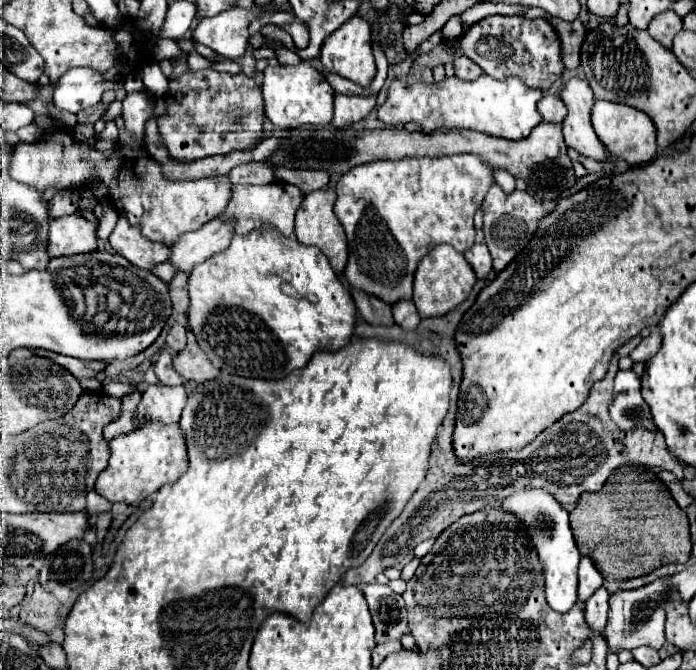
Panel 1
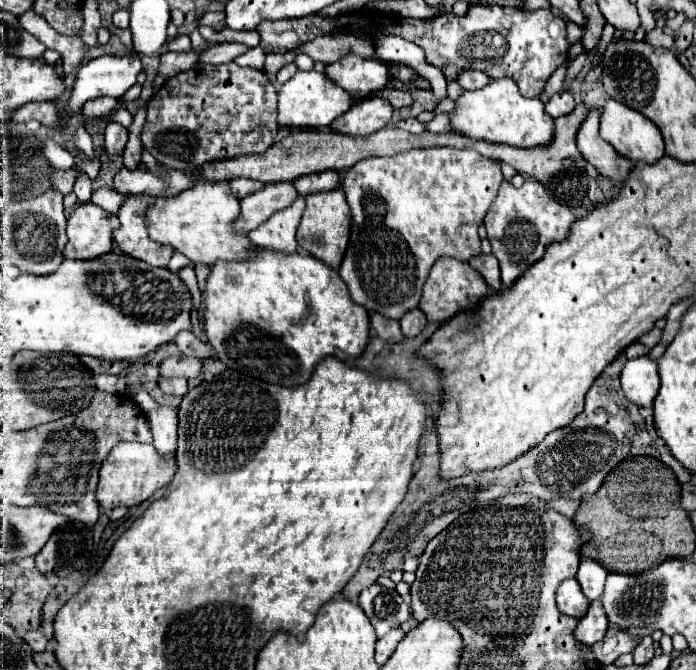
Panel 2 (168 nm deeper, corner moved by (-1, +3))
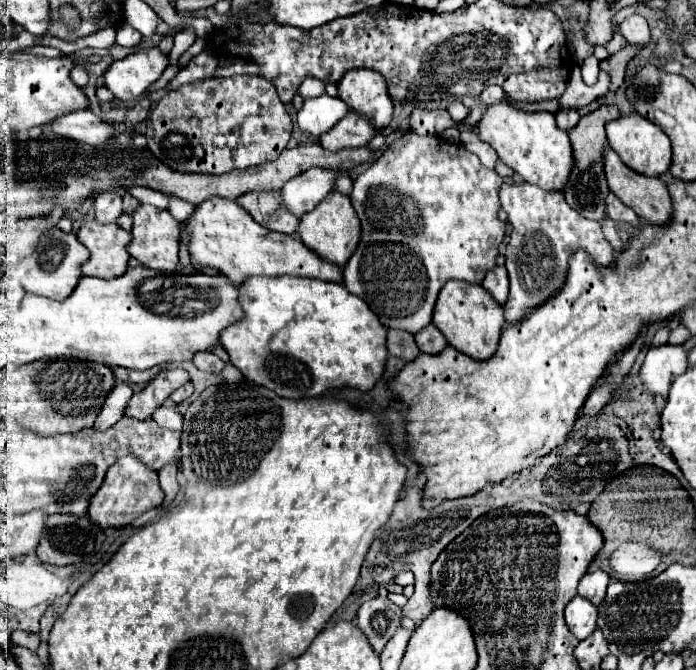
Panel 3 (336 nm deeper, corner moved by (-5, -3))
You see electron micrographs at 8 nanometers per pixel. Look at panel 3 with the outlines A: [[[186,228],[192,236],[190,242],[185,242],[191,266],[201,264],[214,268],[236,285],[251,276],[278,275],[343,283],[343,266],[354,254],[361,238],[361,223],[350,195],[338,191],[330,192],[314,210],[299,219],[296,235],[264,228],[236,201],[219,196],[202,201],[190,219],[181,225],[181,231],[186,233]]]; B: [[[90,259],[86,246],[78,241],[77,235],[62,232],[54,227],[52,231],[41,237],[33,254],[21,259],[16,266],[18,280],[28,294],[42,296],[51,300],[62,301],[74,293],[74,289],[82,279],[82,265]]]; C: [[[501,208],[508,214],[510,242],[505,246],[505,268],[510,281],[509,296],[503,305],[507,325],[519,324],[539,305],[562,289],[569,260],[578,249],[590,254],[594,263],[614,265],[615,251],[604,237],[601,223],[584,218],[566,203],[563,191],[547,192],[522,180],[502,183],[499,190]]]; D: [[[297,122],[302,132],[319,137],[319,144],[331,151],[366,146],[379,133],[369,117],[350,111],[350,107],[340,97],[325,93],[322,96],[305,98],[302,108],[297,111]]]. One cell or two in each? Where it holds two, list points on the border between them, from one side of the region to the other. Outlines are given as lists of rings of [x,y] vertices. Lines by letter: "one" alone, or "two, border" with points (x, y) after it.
A: two, border (295, 235), (317, 255), (342, 268)
B: one
C: one
D: two, border (351, 111), (348, 111), (328, 131), (319, 137)

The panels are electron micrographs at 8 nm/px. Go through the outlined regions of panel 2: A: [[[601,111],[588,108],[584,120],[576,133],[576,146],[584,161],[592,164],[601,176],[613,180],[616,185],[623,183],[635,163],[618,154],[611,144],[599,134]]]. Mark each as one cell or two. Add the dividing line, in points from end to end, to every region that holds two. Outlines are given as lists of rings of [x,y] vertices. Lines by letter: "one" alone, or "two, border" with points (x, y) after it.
A: one

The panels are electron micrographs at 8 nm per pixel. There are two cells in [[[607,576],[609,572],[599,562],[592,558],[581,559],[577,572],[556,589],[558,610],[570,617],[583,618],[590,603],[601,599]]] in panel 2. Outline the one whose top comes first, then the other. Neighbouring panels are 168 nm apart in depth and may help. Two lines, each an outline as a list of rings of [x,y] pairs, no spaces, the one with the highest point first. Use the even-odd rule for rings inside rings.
[[[592,558],[581,559],[578,570],[573,576],[576,577],[582,593],[590,603],[601,599],[609,572],[599,562]]]
[[[574,576],[566,578],[558,585],[555,602],[558,610],[570,617],[583,618],[590,607],[590,601],[582,593],[580,584]]]

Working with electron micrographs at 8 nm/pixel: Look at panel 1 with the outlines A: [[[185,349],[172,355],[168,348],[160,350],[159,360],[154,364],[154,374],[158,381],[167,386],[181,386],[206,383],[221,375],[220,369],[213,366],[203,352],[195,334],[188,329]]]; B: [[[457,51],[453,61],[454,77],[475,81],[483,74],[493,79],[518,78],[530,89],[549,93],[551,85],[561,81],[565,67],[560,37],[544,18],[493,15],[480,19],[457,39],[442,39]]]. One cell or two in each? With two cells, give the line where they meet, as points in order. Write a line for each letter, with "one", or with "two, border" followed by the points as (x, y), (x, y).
A: two, border (173, 355), (172, 366), (187, 383)
B: two, border (458, 56), (467, 56), (484, 73)

